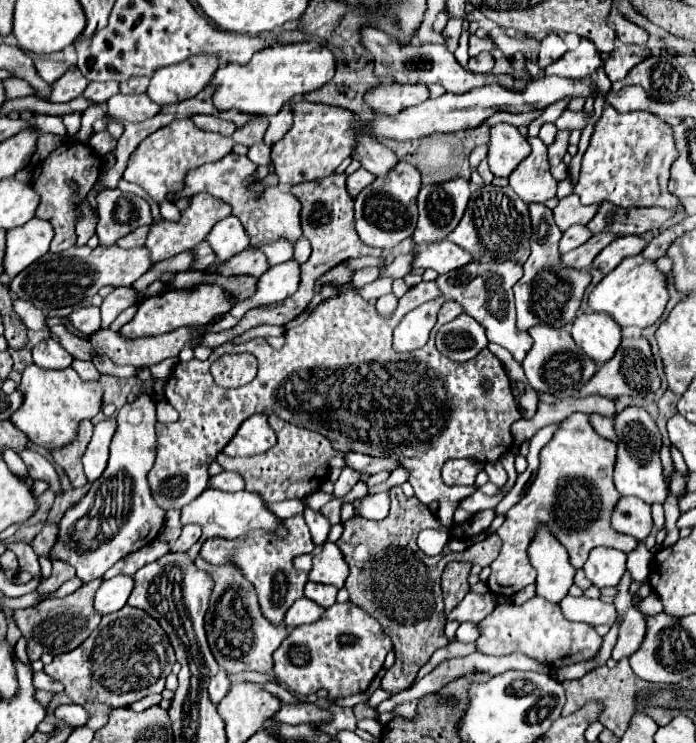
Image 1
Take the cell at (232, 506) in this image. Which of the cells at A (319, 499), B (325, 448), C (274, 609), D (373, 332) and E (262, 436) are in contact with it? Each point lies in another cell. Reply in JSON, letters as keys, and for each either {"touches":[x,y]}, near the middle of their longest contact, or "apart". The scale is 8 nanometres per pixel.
{"A":"apart","B":{"touches":[256,493]},"C":{"touches":[249,534]},"D":{"touches":[193,499]},"E":"apart"}

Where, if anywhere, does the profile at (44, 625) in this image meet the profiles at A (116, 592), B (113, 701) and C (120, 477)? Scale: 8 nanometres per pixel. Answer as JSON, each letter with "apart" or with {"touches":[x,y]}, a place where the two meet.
{"A":{"touches":[92,601]},"B":{"touches":[94,630]},"C":{"touches":[92,579]}}

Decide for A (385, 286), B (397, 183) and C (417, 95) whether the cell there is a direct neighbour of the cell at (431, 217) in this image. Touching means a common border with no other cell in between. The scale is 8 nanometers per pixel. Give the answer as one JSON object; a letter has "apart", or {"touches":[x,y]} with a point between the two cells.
{"A":"apart","B":{"touches":[417,210]},"C":"apart"}

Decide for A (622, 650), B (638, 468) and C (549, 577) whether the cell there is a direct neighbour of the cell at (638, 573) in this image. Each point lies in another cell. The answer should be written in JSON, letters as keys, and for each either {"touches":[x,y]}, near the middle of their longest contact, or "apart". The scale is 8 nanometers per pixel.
{"A":{"touches":[630,574]},"B":"apart","C":"apart"}

